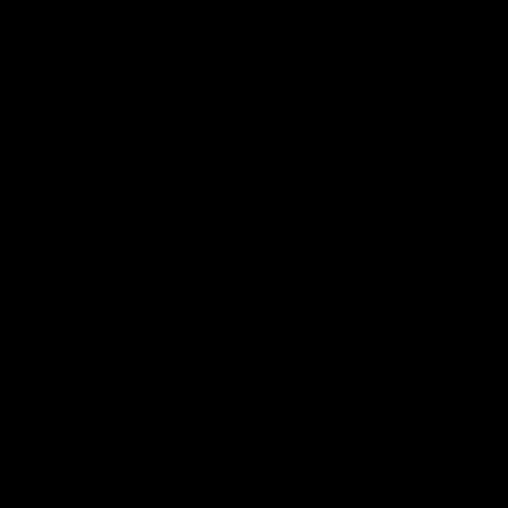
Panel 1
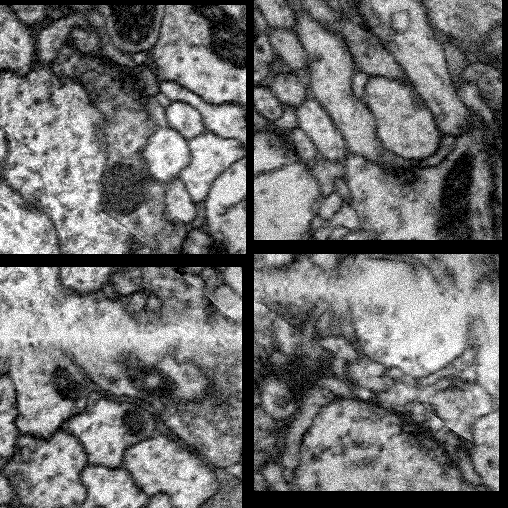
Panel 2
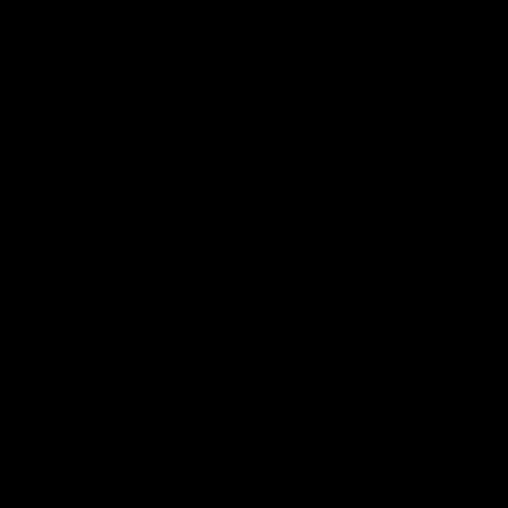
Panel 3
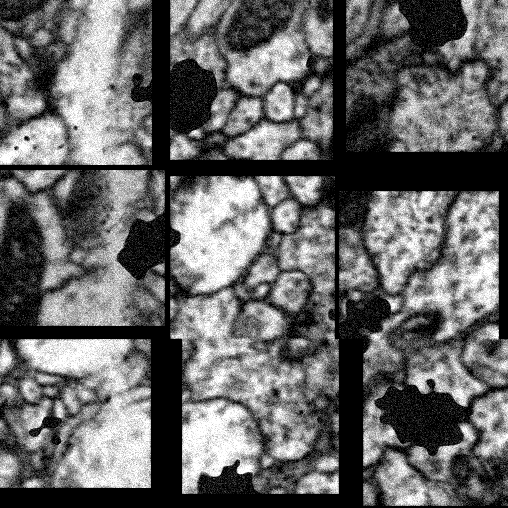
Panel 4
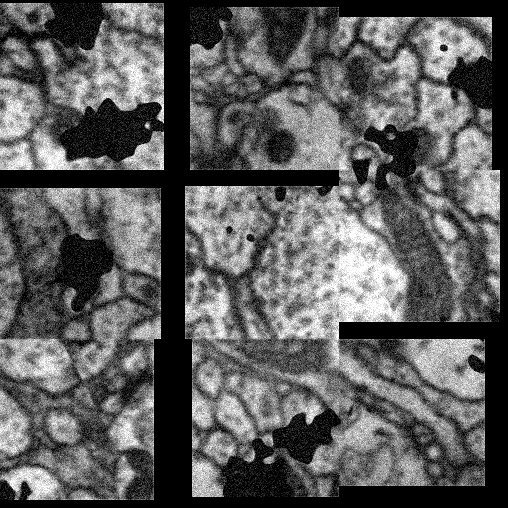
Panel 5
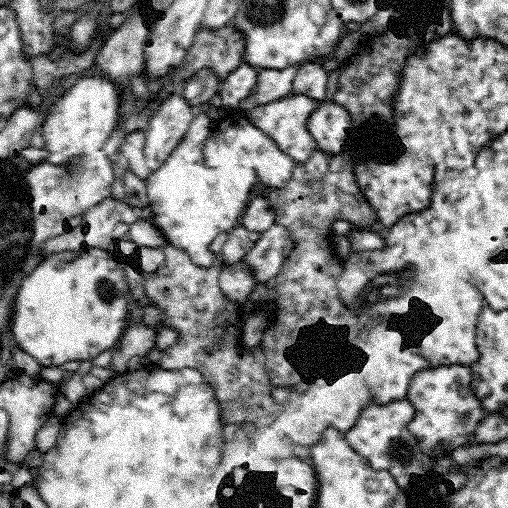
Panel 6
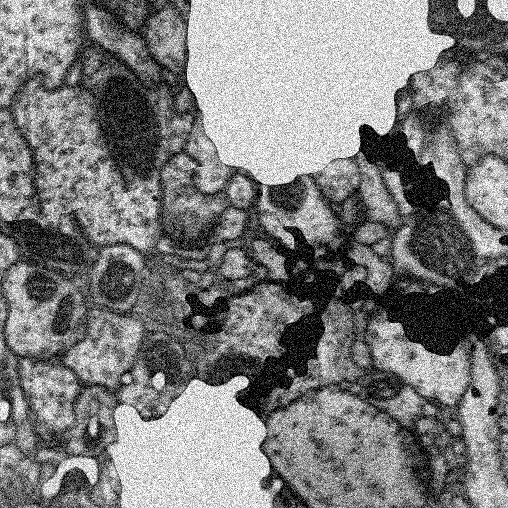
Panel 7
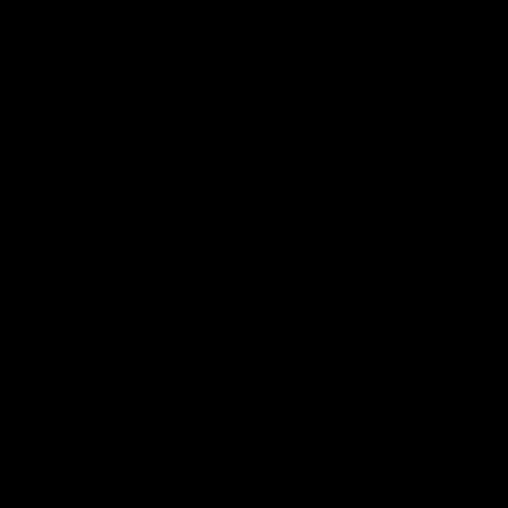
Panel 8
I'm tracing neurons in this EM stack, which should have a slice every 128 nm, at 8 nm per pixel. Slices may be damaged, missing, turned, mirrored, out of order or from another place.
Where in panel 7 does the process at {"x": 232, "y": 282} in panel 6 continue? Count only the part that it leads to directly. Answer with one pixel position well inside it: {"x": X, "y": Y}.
{"x": 237, "y": 265}

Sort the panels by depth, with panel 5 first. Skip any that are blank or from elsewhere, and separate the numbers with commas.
5, 2, 6, 4, 7

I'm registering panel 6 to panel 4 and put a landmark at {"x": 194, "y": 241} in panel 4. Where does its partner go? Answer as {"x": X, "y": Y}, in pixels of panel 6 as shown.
{"x": 184, "y": 190}

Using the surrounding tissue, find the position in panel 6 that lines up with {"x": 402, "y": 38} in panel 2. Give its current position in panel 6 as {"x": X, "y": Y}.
{"x": 88, "y": 30}

